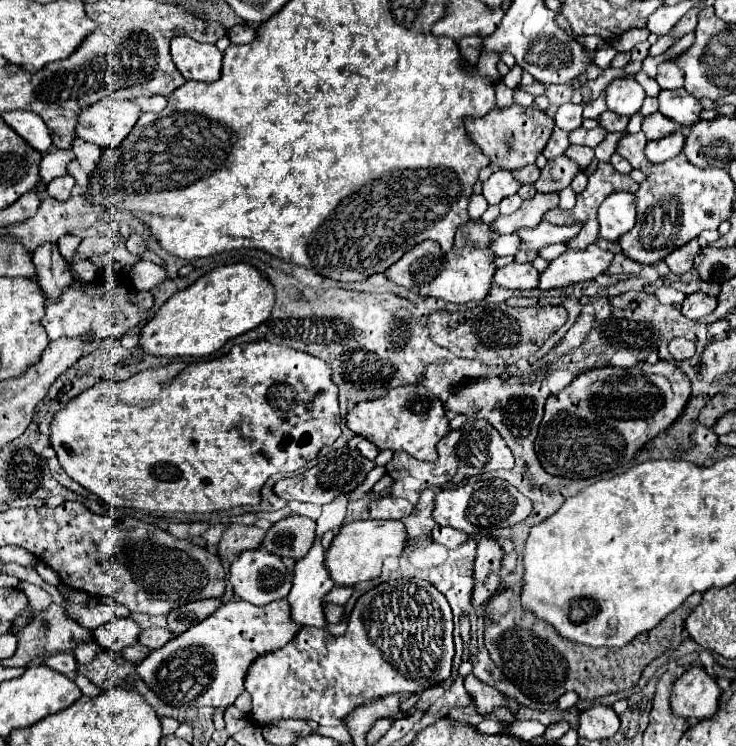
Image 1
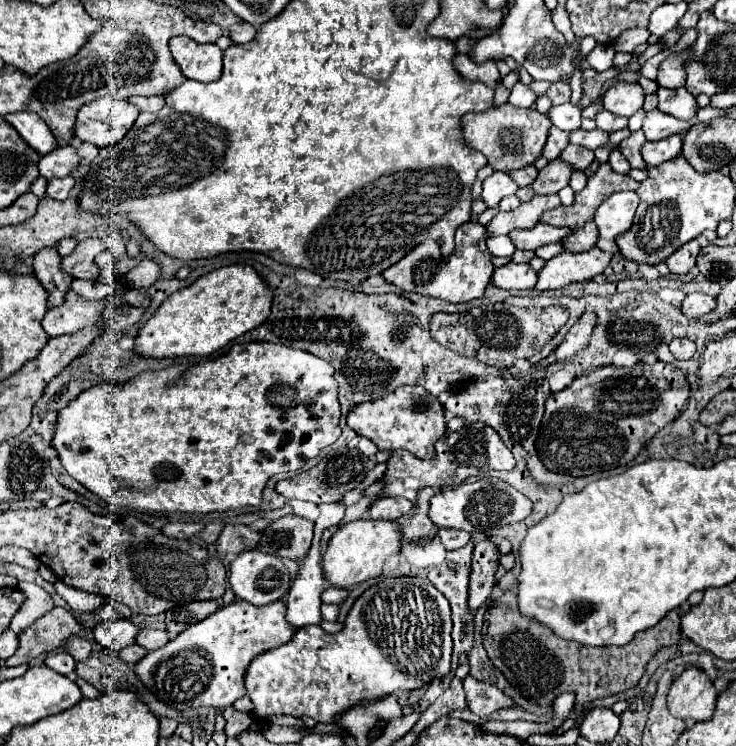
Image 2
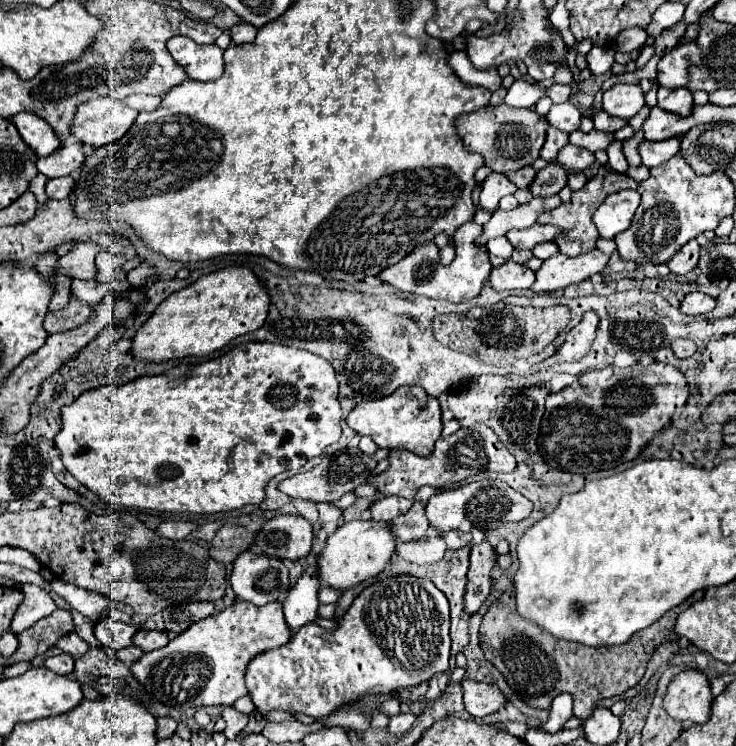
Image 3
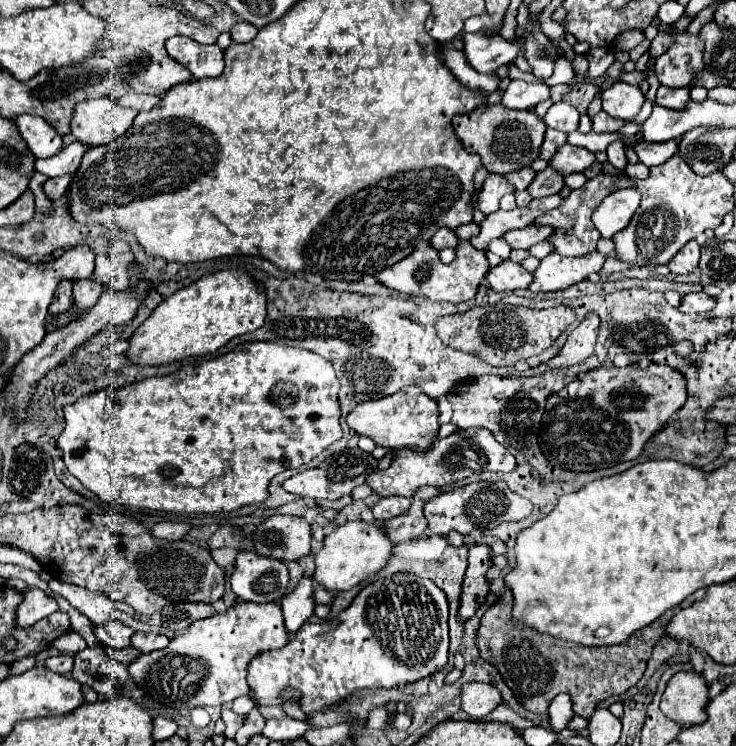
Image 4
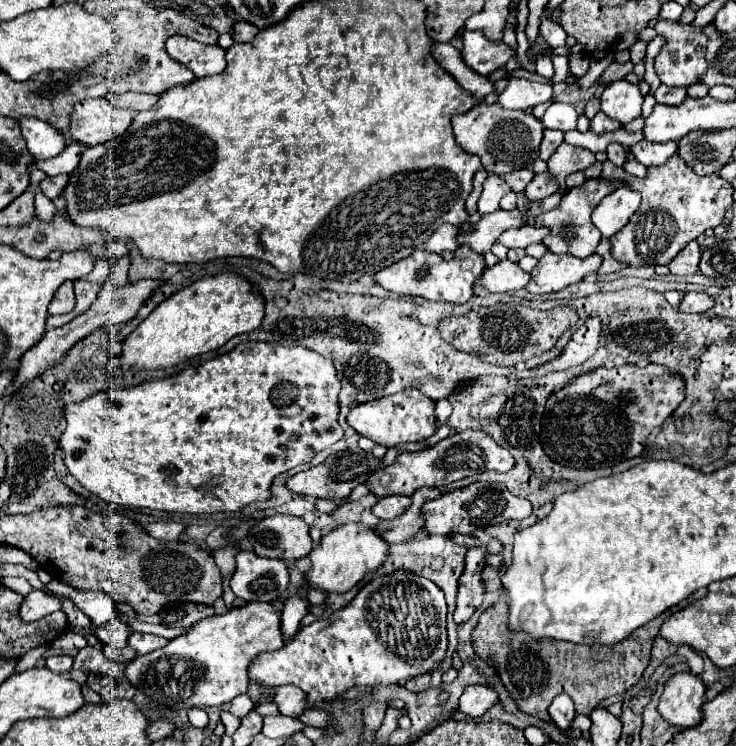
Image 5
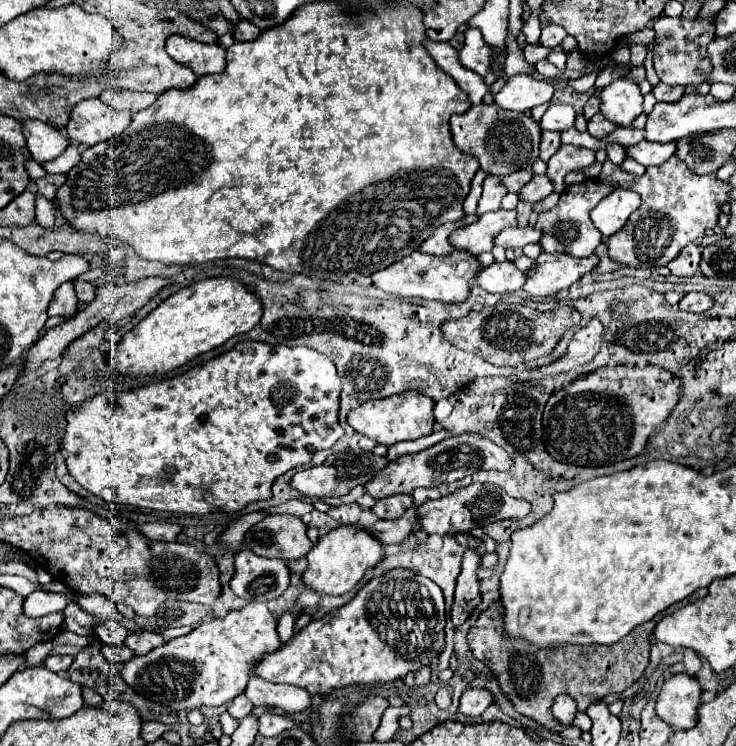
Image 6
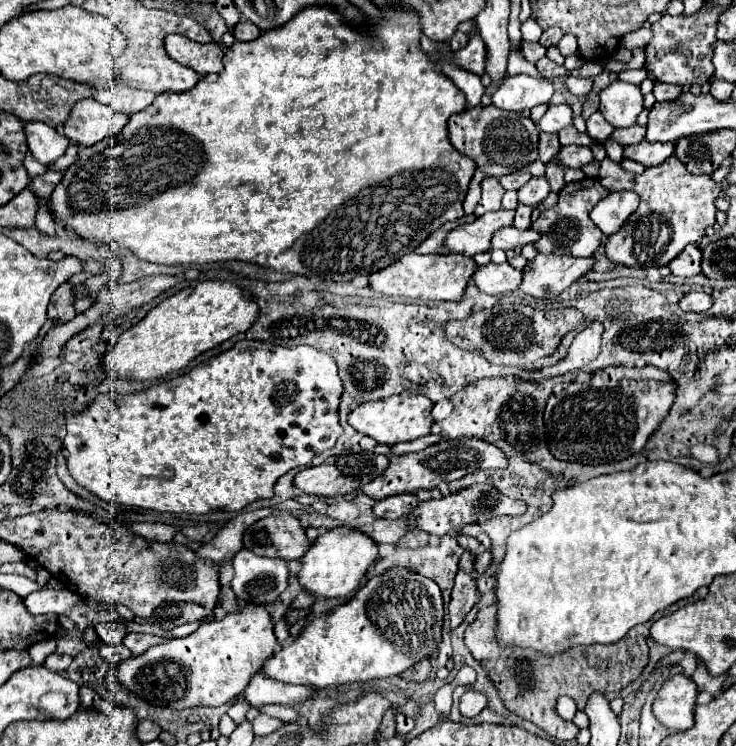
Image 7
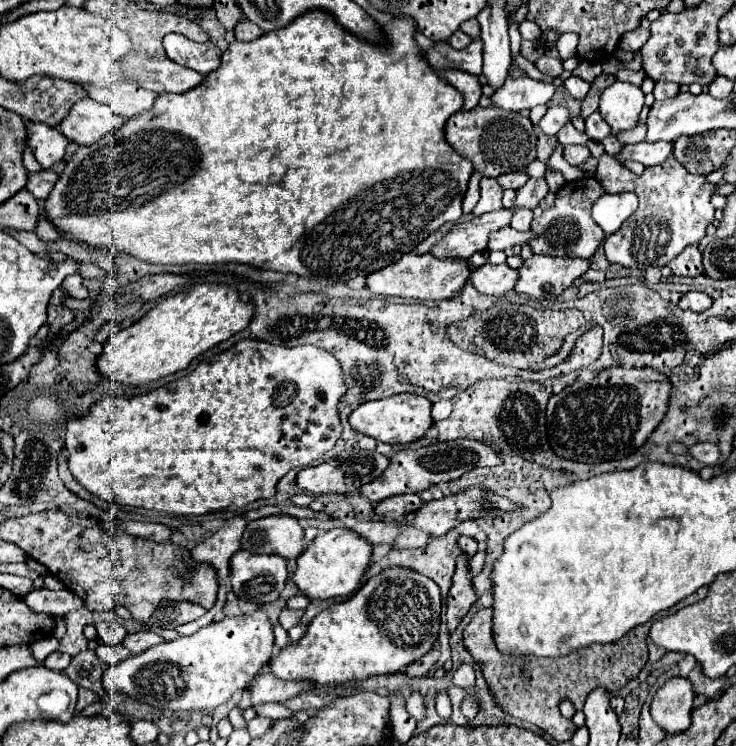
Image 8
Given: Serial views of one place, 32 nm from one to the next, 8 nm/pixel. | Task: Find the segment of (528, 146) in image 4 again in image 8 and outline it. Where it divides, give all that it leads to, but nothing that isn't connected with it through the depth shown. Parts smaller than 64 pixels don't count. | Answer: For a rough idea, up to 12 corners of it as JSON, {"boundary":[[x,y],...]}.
{"boundary":[[498,106],[456,112],[444,140],[488,178],[536,160],[536,132]]}

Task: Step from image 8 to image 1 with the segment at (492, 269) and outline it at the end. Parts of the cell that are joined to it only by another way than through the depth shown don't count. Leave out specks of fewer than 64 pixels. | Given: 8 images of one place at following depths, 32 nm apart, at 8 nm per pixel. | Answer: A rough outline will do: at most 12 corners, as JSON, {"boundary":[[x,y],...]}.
{"boundary":[[512,262],[498,268],[494,282],[510,290],[538,286],[532,264]]}

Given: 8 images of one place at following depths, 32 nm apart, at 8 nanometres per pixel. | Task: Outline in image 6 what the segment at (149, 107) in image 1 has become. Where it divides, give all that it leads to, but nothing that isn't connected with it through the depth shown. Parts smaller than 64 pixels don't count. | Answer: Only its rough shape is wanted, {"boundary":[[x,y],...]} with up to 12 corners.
{"boundary":[[106,88],[98,98],[116,110],[140,112],[154,104],[150,92]]}

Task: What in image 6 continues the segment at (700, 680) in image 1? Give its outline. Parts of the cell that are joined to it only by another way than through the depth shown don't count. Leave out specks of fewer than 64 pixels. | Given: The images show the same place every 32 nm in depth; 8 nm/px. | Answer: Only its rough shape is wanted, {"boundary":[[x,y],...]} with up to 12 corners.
{"boundary":[[676,674],[664,682],[656,714],[672,730],[698,720],[702,688]]}

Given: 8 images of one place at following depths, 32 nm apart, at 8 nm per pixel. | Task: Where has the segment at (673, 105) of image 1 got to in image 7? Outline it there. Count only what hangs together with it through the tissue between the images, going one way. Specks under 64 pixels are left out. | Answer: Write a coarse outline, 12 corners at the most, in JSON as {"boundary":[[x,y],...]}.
{"boundary":[[656,82],[654,96],[658,102],[676,100],[682,88],[676,84]]}

